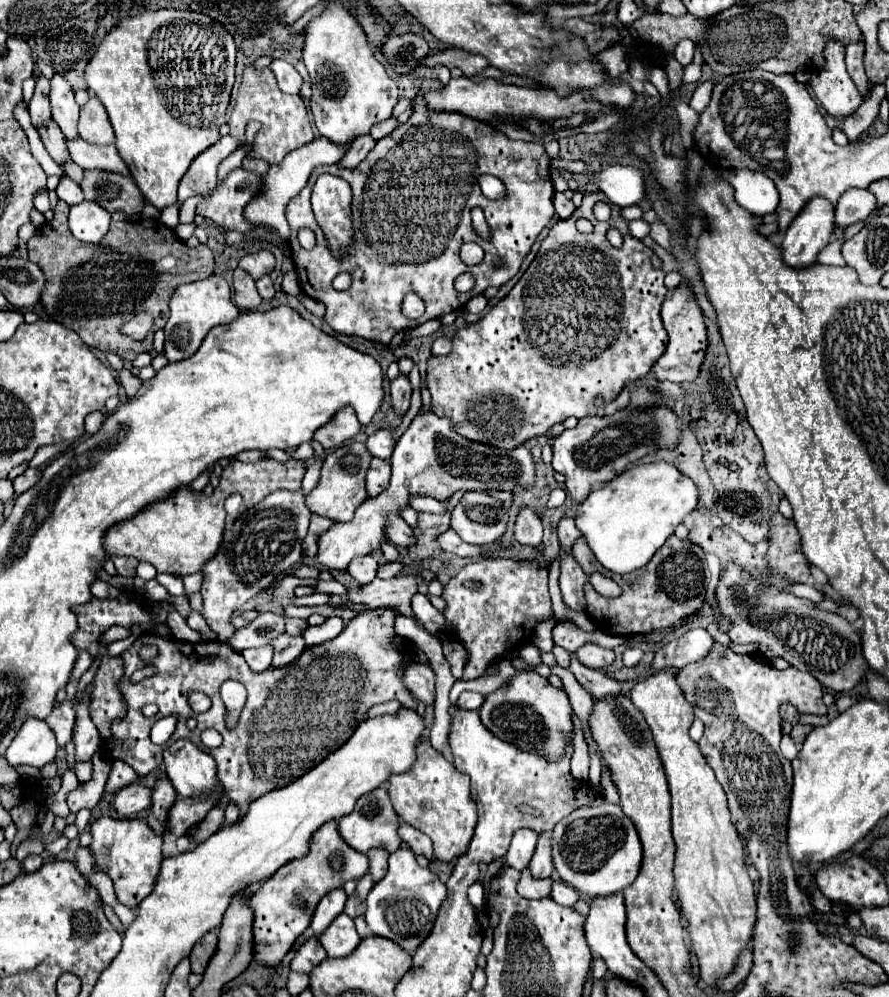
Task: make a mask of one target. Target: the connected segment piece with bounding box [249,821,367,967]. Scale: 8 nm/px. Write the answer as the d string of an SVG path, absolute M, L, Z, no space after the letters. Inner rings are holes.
M337 821L319 827L309 845L309 855L283 865L249 899L253 905L253 957L265 967L275 967L291 949L295 939L309 927L313 911L323 895L343 887L349 879L361 879L367 873L367 855L349 847L337 829Z

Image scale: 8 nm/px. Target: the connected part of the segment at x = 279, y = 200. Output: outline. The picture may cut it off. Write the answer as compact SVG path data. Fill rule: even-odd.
M315 137L311 143L295 149L293 153L289 153L281 163L277 165L271 165L269 173L265 175L265 187L263 187L263 193L259 197L255 197L247 209L245 209L245 219L251 221L251 223L267 223L267 225L273 225L273 229L277 229L277 233L288 239L291 235L291 229L289 229L289 223L285 219L285 207L287 203L307 185L307 179L311 175L311 171L317 167L317 165L333 165L337 161L341 161L341 157L345 155L345 149L349 149L349 145L333 145L333 141L325 139L325 137Z

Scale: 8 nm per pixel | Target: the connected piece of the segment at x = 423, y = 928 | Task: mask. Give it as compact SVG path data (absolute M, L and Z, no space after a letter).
M399 849L389 855L387 875L367 895L367 911L365 911L367 927L371 929L373 935L391 939L407 953L415 953L415 949L431 933L437 911L445 895L447 889L439 881L439 877L431 869L419 867L411 849Z

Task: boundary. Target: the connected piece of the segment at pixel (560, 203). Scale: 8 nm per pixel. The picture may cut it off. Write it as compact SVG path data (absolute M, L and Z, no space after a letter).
M555 193L555 213L557 213L557 217L569 219L573 211L575 211L575 205L563 193Z

